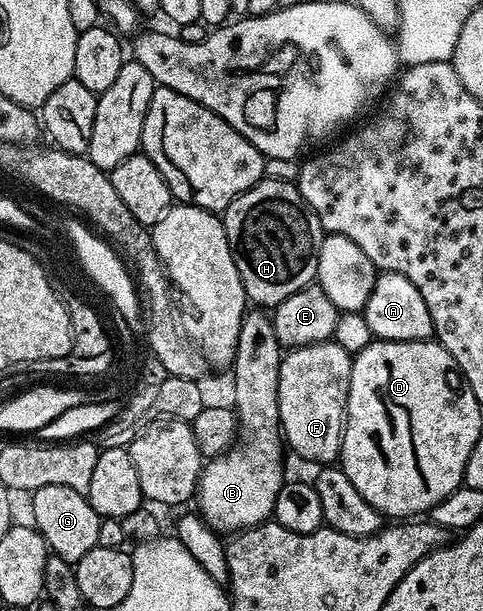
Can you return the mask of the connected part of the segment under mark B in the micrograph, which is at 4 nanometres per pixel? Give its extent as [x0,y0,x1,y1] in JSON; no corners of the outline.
[195,309,287,533]

